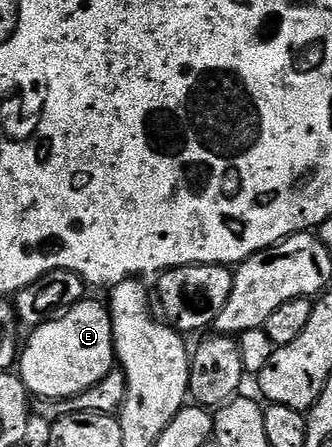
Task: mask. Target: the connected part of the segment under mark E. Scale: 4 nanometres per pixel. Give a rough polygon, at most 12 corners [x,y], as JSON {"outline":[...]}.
{"outline":[[77,302],[29,331],[16,373],[65,400],[115,369],[110,311]]}

